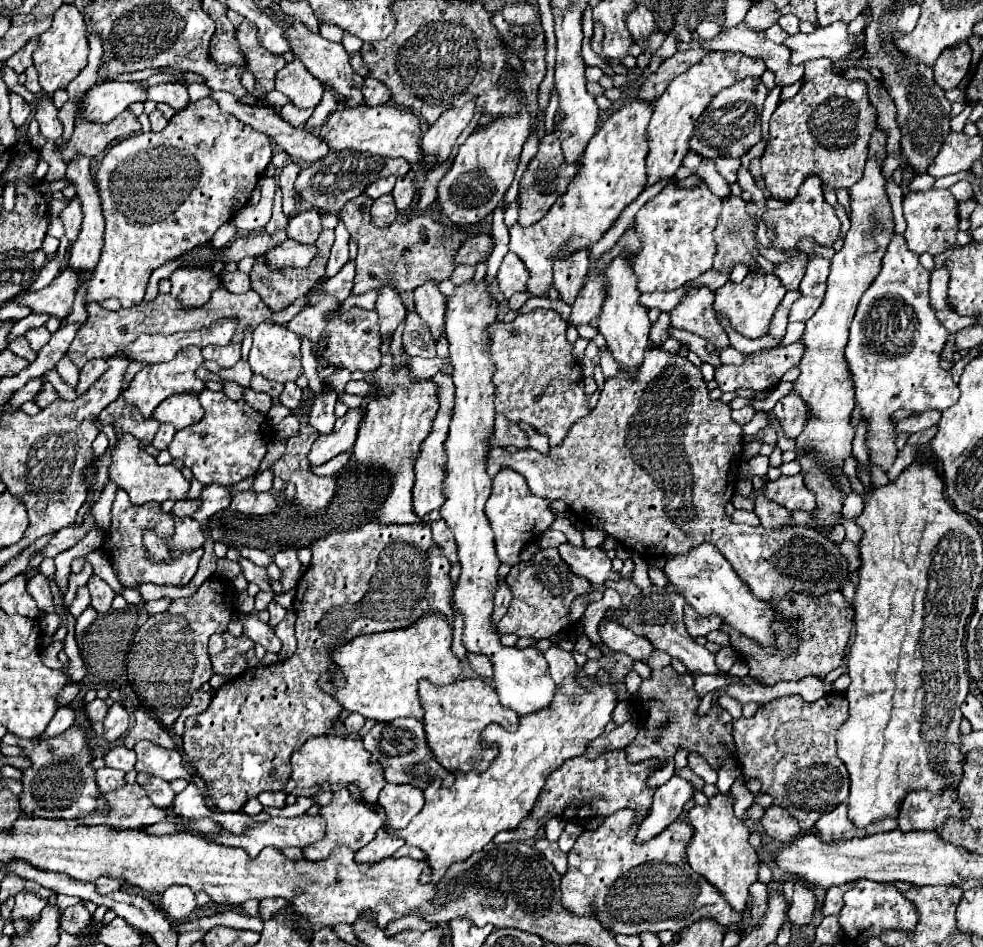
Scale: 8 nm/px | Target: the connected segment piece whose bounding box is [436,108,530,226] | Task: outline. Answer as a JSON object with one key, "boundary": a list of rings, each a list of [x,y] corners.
{"boundary":[[[522,108],[518,116],[498,116],[486,128],[478,128],[466,138],[466,142],[458,150],[452,168],[438,184],[436,206],[440,214],[450,220],[450,224],[472,226],[494,212],[496,204],[504,198],[514,178],[522,146],[528,138],[528,128],[530,116],[526,108]]]}

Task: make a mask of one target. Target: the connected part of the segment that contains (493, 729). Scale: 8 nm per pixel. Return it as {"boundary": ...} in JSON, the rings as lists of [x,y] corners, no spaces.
{"boundary":[[[624,652],[614,656],[602,654],[598,660],[588,660],[584,664],[584,674],[592,678],[590,686],[582,686],[578,682],[580,670],[576,670],[574,674],[566,676],[560,686],[556,686],[550,708],[532,712],[530,716],[520,716],[516,732],[506,732],[500,724],[490,724],[483,730],[483,746],[494,744],[499,749],[488,772],[456,772],[454,784],[450,788],[446,788],[440,780],[434,780],[424,790],[426,804],[412,818],[412,822],[404,830],[388,830],[392,836],[404,838],[406,844],[418,846],[428,854],[432,876],[422,876],[422,884],[440,880],[450,864],[468,860],[474,852],[480,852],[498,832],[516,830],[520,826],[520,822],[532,810],[532,804],[546,784],[550,772],[558,770],[564,760],[584,754],[588,744],[598,738],[604,732],[606,724],[612,720],[612,710],[616,708],[618,694],[612,684],[602,684],[598,680],[600,670],[604,670],[614,680],[614,684],[622,684],[628,672],[632,672],[632,664],[634,658]]]}

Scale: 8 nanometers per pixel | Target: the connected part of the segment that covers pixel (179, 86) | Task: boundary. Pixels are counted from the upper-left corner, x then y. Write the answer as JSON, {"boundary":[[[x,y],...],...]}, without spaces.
{"boundary":[[[174,82],[174,84],[158,84],[148,88],[146,92],[148,100],[152,102],[164,102],[168,106],[172,106],[174,110],[184,110],[190,104],[186,86],[182,82]]]}

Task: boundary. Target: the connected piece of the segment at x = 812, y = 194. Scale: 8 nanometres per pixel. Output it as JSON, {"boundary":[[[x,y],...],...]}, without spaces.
{"boundary":[[[810,176],[806,178],[806,182],[800,186],[800,192],[798,196],[782,210],[768,210],[762,220],[768,224],[768,226],[774,226],[776,228],[776,234],[778,238],[772,242],[772,248],[778,248],[778,250],[794,250],[796,244],[806,238],[806,236],[812,236],[816,238],[818,244],[822,246],[832,246],[838,238],[838,230],[840,230],[840,220],[834,212],[834,208],[830,204],[826,204],[824,196],[822,196],[822,182],[818,180],[818,176]]]}

